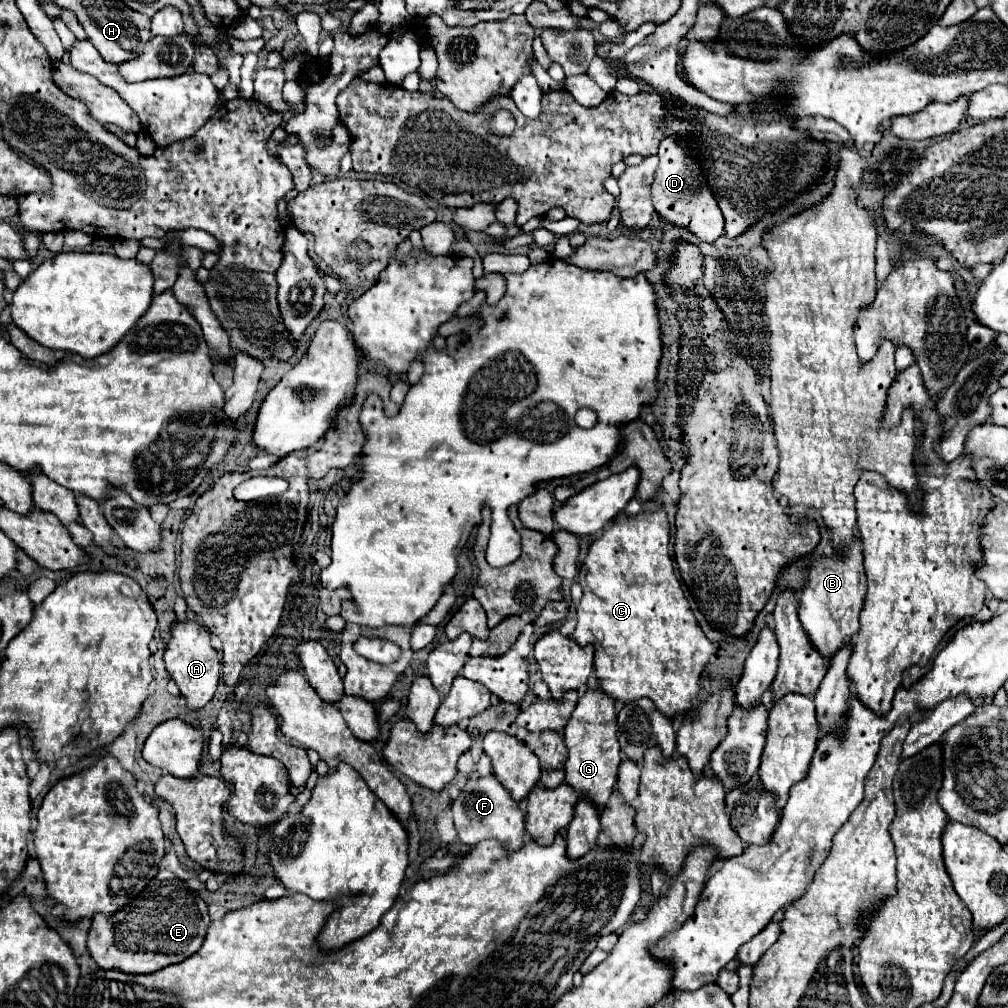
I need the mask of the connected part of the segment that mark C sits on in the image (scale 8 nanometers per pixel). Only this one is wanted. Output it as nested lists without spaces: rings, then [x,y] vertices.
[[[662,506],[656,512],[642,512],[632,518],[620,514],[610,524],[610,528],[604,530],[604,534],[590,546],[590,552],[584,560],[584,596],[576,610],[578,626],[574,640],[578,646],[594,646],[596,678],[604,694],[624,704],[640,698],[650,698],[664,716],[686,718],[696,710],[694,702],[700,692],[698,680],[704,664],[714,654],[714,646],[700,630],[688,606],[684,590],[674,574],[668,540],[670,530]]]

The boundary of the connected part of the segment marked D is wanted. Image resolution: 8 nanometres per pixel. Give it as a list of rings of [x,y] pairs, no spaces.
[[[666,138],[660,142],[660,164],[654,172],[652,184],[654,208],[666,222],[690,230],[700,242],[714,242],[724,234],[724,218],[710,188],[706,186],[700,164],[684,154],[684,146],[684,142],[676,142],[674,138]]]

